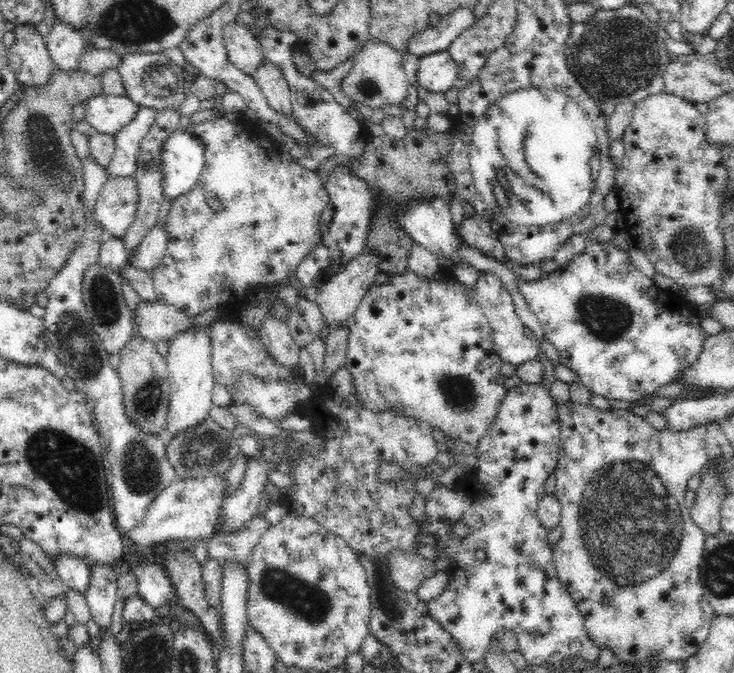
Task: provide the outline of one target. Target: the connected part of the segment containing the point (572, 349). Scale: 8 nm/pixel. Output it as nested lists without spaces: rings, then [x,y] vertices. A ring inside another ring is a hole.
[[[590,240],[582,254],[579,254],[572,262],[568,262],[566,266],[559,267],[551,273],[544,274],[535,281],[525,281],[520,278],[518,288],[524,300],[528,303],[528,307],[534,312],[540,325],[544,328],[545,340],[548,340],[556,347],[562,364],[578,374],[582,384],[592,396],[600,395],[608,400],[625,400],[626,402],[636,401],[644,396],[652,396],[656,394],[658,388],[676,382],[676,378],[680,378],[686,368],[698,361],[702,346],[704,346],[704,340],[708,338],[708,335],[700,326],[701,318],[697,308],[692,303],[684,303],[681,295],[672,294],[668,289],[657,287],[653,278],[646,277],[632,265],[628,257],[628,251],[618,249],[612,244],[612,241]]]

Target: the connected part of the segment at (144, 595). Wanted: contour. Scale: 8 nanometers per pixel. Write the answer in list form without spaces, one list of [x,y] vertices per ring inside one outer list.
[[[159,562],[138,564],[130,571],[136,577],[136,594],[149,606],[157,609],[176,599],[172,581]]]

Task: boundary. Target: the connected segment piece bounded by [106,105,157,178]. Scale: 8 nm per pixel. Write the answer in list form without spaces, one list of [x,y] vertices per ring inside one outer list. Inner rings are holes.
[[[139,105],[136,118],[115,134],[114,156],[106,167],[109,177],[126,178],[134,174],[140,142],[155,124],[156,116],[156,109]]]

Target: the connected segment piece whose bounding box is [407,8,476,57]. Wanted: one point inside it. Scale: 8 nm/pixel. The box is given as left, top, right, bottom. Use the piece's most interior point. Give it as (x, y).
(431, 39)

